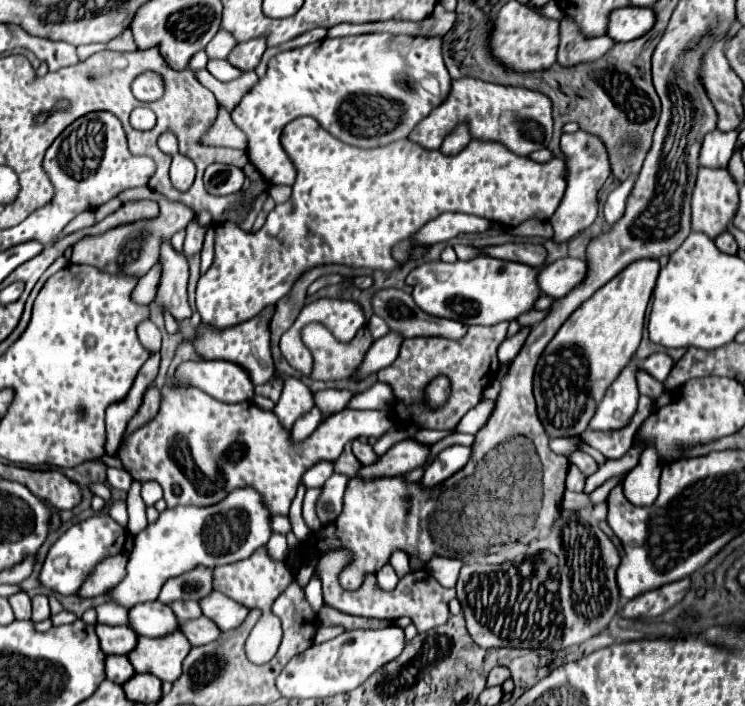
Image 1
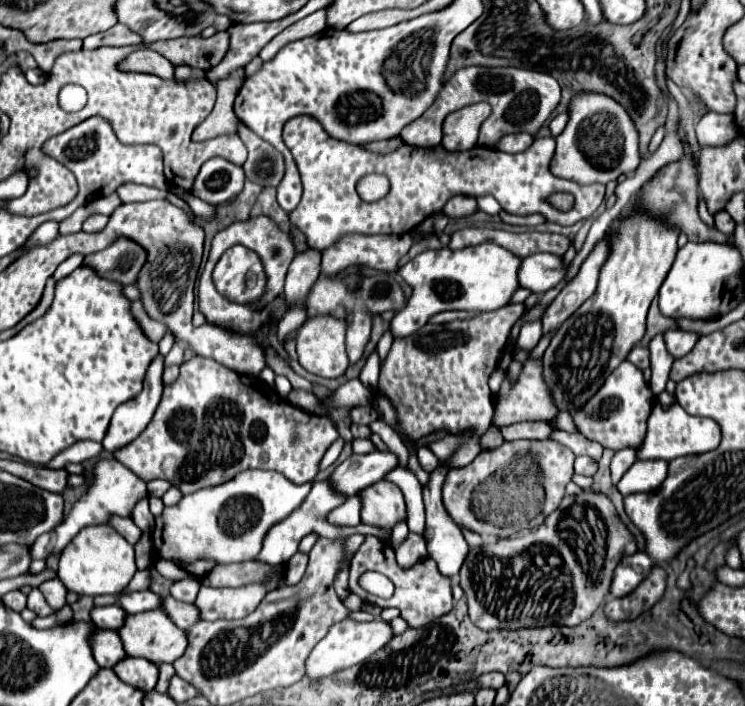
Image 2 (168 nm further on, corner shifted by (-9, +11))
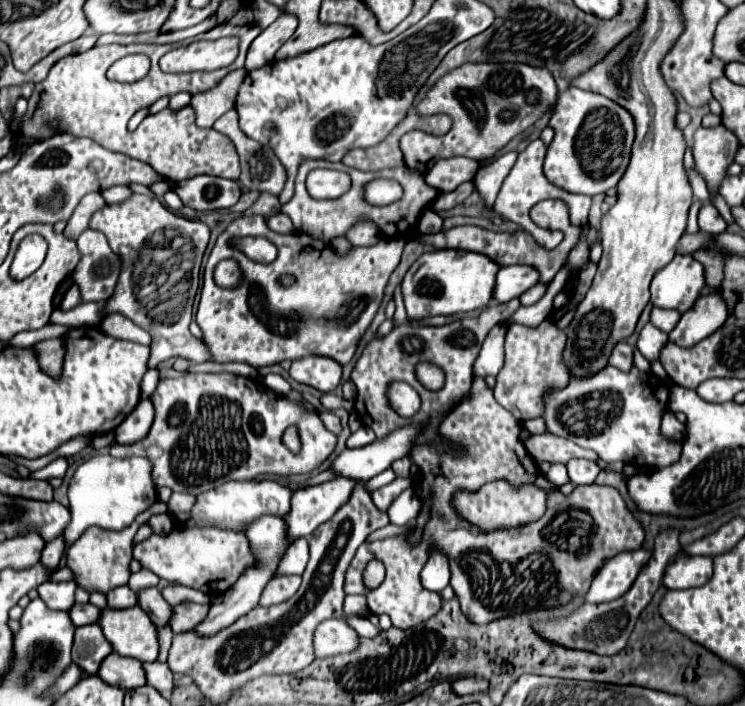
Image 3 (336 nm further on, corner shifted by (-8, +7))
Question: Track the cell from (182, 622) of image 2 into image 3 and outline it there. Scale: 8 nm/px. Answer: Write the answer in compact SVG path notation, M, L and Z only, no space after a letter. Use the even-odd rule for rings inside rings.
M156 587L140 589L138 591L138 605L154 621L156 627L168 625L168 619L172 615L172 607L162 599L162 595Z

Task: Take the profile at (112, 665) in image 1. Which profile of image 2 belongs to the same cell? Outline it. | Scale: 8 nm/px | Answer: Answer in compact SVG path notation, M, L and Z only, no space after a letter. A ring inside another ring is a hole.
M97 629L93 635L93 657L99 667L115 667L121 659L127 657L123 649L123 641L117 631L111 629Z

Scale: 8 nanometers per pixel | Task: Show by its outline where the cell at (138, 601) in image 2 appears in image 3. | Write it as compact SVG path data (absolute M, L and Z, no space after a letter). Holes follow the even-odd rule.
M122 585L122 587L106 593L106 601L108 601L108 607L112 607L112 609L126 609L126 607L136 605L138 597L128 585Z

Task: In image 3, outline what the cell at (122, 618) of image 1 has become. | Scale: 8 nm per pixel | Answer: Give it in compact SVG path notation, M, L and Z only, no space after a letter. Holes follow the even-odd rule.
M140 569L138 573L134 573L128 581L128 587L138 591L138 589L146 589L146 587L156 587L160 581L158 575L154 575L152 571L146 571L146 569Z

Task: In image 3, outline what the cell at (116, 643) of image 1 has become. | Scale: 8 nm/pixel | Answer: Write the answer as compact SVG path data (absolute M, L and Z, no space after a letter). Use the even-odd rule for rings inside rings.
M76 603L76 605L74 605L74 609L70 609L70 611L68 611L68 615L70 615L70 621L72 621L76 627L82 627L82 625L98 623L100 609L98 609L98 607L94 607L94 605L90 605L90 603L86 603L86 605Z

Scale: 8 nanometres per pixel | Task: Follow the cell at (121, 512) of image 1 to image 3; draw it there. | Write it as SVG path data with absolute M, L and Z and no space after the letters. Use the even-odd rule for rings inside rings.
M100 453L82 463L68 485L68 499L72 521L64 531L66 543L74 543L88 527L100 527L108 531L122 531L132 521L158 501L158 491L152 481L152 465L142 457L114 459L108 453Z

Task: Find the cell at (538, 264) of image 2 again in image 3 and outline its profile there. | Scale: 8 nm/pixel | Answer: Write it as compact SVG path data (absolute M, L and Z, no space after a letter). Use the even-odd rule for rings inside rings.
M512 265L512 267L500 267L496 273L496 285L494 285L494 301L506 303L514 297L520 297L526 289L534 287L538 283L538 271L526 265Z

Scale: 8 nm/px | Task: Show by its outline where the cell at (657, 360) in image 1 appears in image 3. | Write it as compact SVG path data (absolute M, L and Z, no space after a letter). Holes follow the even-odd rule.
M718 295L700 297L690 313L682 313L678 325L670 331L670 341L680 347L692 347L722 327L726 319L726 305Z

